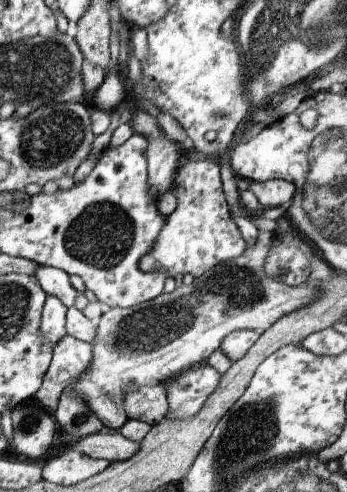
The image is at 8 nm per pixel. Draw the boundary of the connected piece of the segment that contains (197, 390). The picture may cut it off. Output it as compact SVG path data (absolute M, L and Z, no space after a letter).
M201 363L183 370L163 385L167 391L167 418L185 419L199 413L207 398L217 389L221 374L211 365Z

